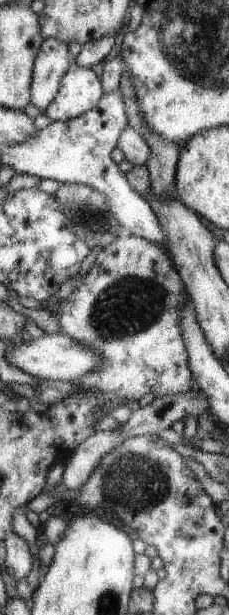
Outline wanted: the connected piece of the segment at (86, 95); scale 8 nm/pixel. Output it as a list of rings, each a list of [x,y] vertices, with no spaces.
[[[73,60],[56,99],[46,110],[52,121],[67,122],[93,110],[105,96],[103,82],[97,69],[79,66]]]

